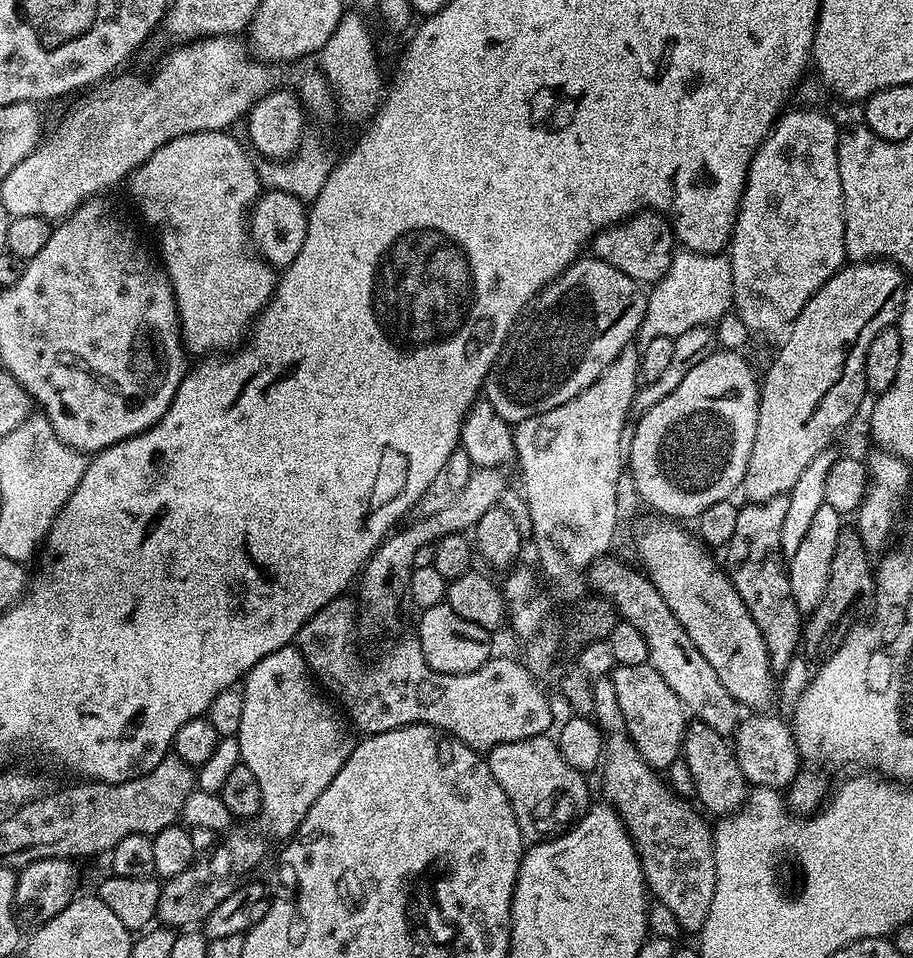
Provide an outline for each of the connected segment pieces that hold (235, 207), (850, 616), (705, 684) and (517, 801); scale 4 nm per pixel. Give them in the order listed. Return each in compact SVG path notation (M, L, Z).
M228 130L223 132L191 132L185 136L174 138L169 144L161 146L150 159L138 165L127 181L127 184L129 183L128 192L132 195L132 200L136 203L141 218L156 231L156 240L160 243L161 257L159 256L159 259L162 261L164 273L168 275L168 281L172 284L172 293L176 299L176 317L180 319L182 343L191 355L193 352L193 357L196 358L203 358L209 354L224 354L235 349L247 337L256 317L272 299L278 279L277 269L273 268L263 256L259 255L257 249L250 243L250 213L253 204L261 195L262 185L249 149L243 143L240 145L231 136L232 134Z
M854 530L841 531L838 544L834 546L834 562L830 562L830 582L826 582L826 594L822 594L820 604L814 611L807 613L802 624L803 655L805 652L806 655L813 656L816 662L823 661L835 649L837 643L844 639L844 633L849 625L859 621L869 611L874 600L874 566L868 560L870 553L864 548L858 533Z
M601 558L588 569L586 580L590 588L596 591L593 593L600 598L610 598L616 607L617 617L623 623L634 626L638 634L642 634L648 647L648 663L654 670L658 670L658 674L662 674L666 686L670 686L670 690L678 694L685 709L699 723L710 726L710 730L722 737L731 737L742 719L741 705L736 703L730 690L722 686L718 674L714 674L714 669L710 667L710 662L706 662L698 646L690 642L690 634L682 630L682 622L674 618L674 612L666 606L662 594L658 594L643 571L635 567L627 568L622 561L612 559Z
M551 735L499 744L487 753L486 759L490 774L494 774L498 786L502 786L525 838L540 838L567 829L590 807L585 773L574 770L574 766L562 758L560 747Z

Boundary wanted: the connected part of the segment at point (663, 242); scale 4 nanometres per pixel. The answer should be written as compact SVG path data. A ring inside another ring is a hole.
M651 210L637 212L619 224L602 229L590 241L590 252L595 259L614 266L614 270L622 270L622 274L641 286L656 285L664 277L666 270L670 270L672 254L677 248L673 225L660 213Z

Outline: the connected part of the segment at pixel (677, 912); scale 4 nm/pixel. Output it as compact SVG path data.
M610 676L597 677L592 689L592 716L596 726L604 735L602 742L602 790L603 799L612 805L619 813L632 841L635 842L636 852L639 854L640 865L643 866L644 881L648 885L649 893L657 903L666 906L674 918L678 918L681 929L685 933L699 933L706 922L706 914L710 914L710 902L714 899L714 846L712 845L712 828L703 820L705 817L699 811L691 808L691 803L680 799L667 785L655 777L655 771L637 754L632 739L625 730L625 719L619 709L618 696L615 693L613 680Z

